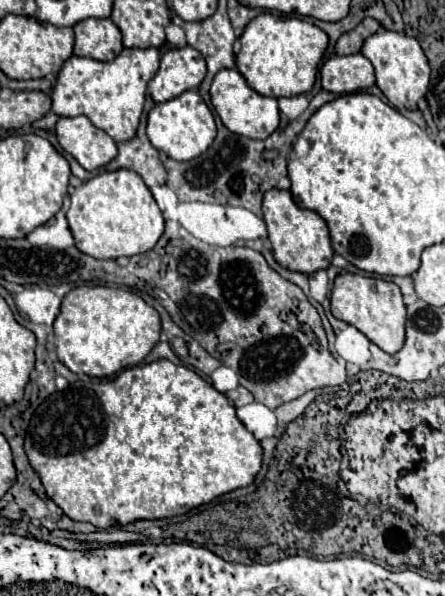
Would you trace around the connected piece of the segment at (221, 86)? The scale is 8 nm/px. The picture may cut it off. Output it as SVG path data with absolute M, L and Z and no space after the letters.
M221 70L211 84L211 104L215 112L219 114L221 122L239 136L253 138L253 140L263 140L271 136L277 126L279 126L279 108L277 108L277 98L267 98L257 94L253 88L247 86L245 78L239 74L239 70Z

